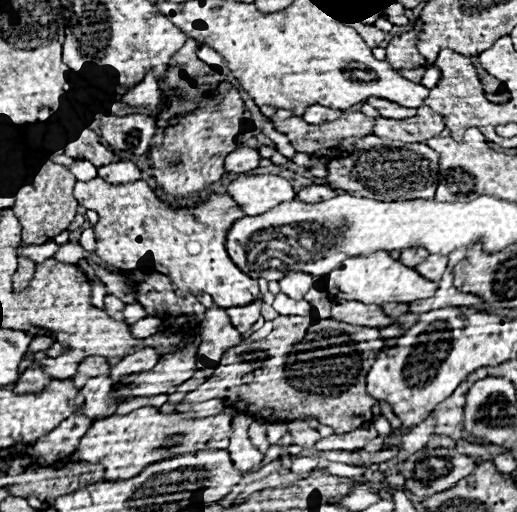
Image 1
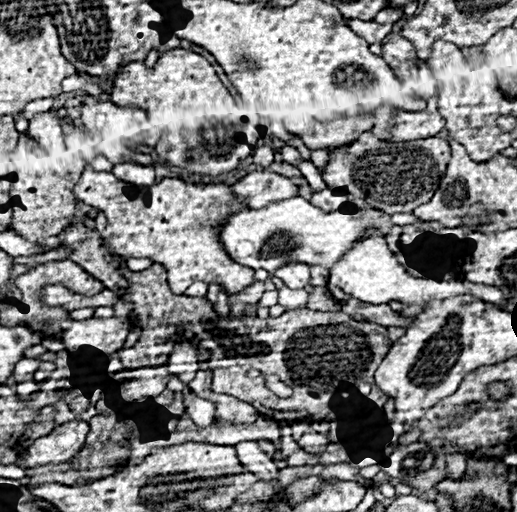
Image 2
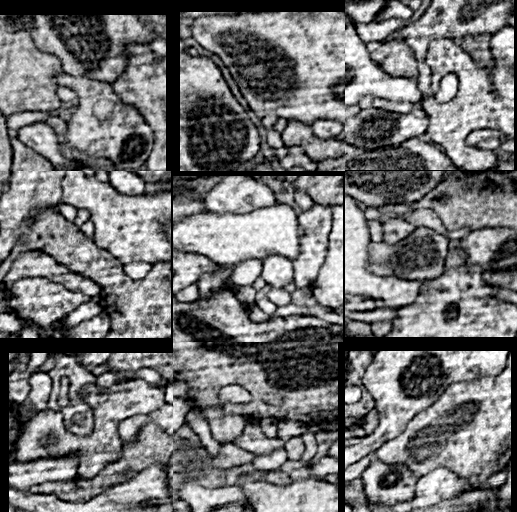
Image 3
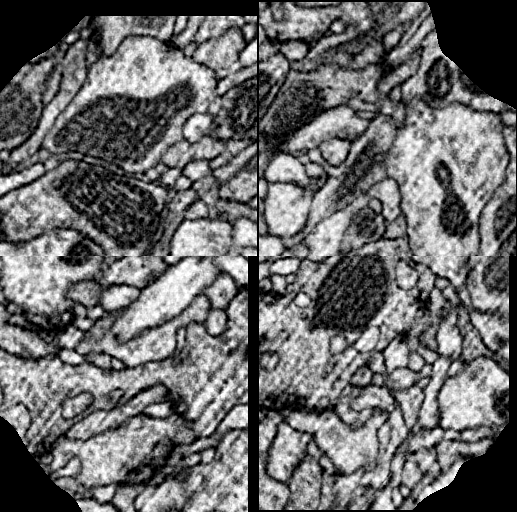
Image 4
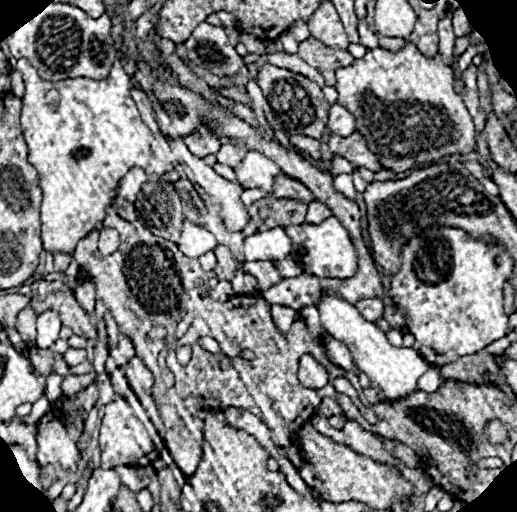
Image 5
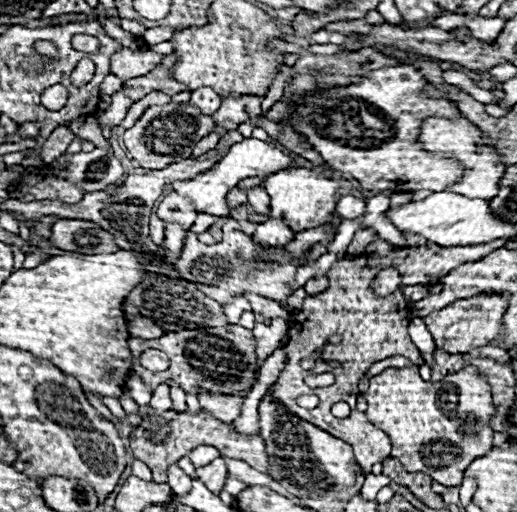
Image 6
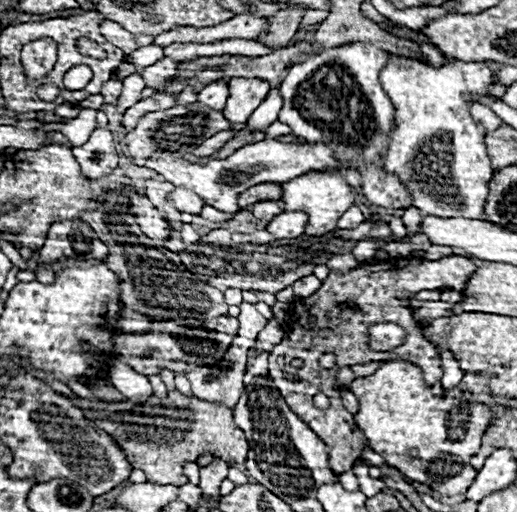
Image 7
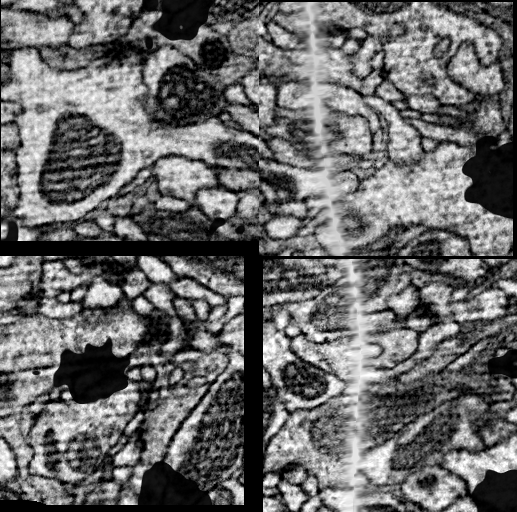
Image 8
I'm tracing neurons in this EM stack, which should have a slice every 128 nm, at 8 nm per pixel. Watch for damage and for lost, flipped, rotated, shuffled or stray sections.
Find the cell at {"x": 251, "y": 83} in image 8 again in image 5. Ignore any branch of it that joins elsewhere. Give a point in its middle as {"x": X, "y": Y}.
{"x": 353, "y": 148}

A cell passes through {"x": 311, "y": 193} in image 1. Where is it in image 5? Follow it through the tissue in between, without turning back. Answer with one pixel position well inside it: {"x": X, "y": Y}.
{"x": 83, "y": 135}

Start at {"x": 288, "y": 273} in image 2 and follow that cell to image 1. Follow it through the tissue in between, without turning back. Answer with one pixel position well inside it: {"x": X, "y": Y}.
{"x": 296, "y": 285}

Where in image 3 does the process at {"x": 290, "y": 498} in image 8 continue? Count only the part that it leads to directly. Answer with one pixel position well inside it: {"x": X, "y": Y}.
{"x": 254, "y": 440}

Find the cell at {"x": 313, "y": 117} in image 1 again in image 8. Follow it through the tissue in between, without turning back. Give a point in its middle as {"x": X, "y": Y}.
{"x": 291, "y": 95}

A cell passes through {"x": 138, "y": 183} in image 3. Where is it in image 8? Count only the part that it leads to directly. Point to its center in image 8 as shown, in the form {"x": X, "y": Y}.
{"x": 171, "y": 204}

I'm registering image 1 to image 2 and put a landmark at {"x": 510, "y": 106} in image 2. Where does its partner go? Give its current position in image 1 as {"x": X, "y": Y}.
{"x": 503, "y": 115}

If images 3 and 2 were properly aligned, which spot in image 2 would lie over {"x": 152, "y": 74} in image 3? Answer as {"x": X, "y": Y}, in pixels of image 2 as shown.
{"x": 151, "y": 61}

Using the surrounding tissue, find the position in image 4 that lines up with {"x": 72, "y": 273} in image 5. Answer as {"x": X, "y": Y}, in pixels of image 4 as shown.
{"x": 431, "y": 295}

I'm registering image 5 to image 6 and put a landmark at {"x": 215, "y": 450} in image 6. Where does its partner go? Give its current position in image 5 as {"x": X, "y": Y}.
{"x": 89, "y": 346}

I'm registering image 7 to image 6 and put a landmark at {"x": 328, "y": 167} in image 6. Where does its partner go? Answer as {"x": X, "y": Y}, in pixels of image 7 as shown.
{"x": 336, "y": 172}

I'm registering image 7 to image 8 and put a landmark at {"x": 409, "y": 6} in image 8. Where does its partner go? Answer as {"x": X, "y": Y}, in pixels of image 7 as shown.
{"x": 98, "y": 11}

